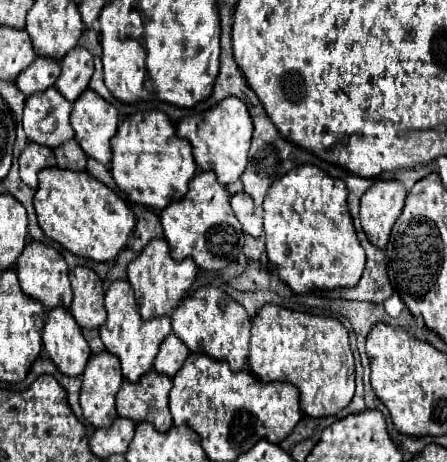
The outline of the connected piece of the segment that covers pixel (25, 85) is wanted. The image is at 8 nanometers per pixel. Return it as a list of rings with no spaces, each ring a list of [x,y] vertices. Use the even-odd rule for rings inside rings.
[[[36,58],[32,66],[28,66],[24,72],[16,78],[16,88],[24,96],[32,96],[36,92],[46,90],[48,86],[54,86],[56,78],[60,74],[60,62],[52,58]]]

